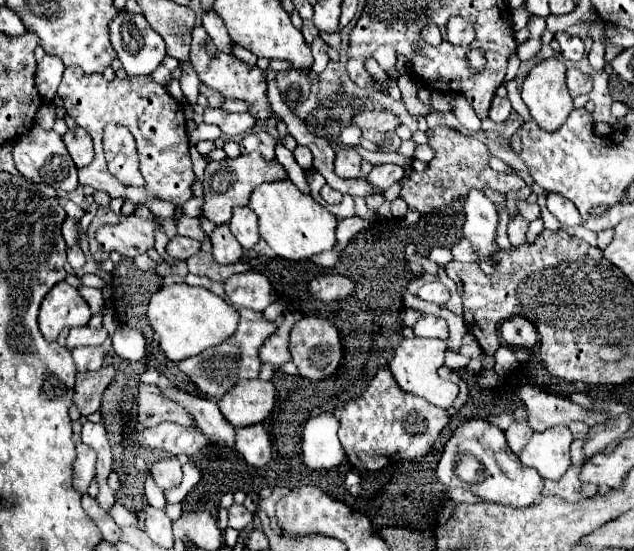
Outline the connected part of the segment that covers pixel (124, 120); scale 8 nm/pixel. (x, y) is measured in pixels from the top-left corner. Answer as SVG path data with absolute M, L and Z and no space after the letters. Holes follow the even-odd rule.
M67 67L59 85L59 95L65 101L67 113L83 127L95 143L95 159L89 167L79 169L79 183L91 185L95 191L105 191L111 199L125 197L133 205L143 205L151 199L169 203L185 203L191 197L191 183L195 181L189 139L185 131L185 115L179 101L175 101L165 85L153 81L151 75L127 75L125 79L105 81L103 75L85 75L79 67ZM117 121L129 127L141 153L141 173L145 187L125 187L109 171L103 153L103 129L107 123Z

